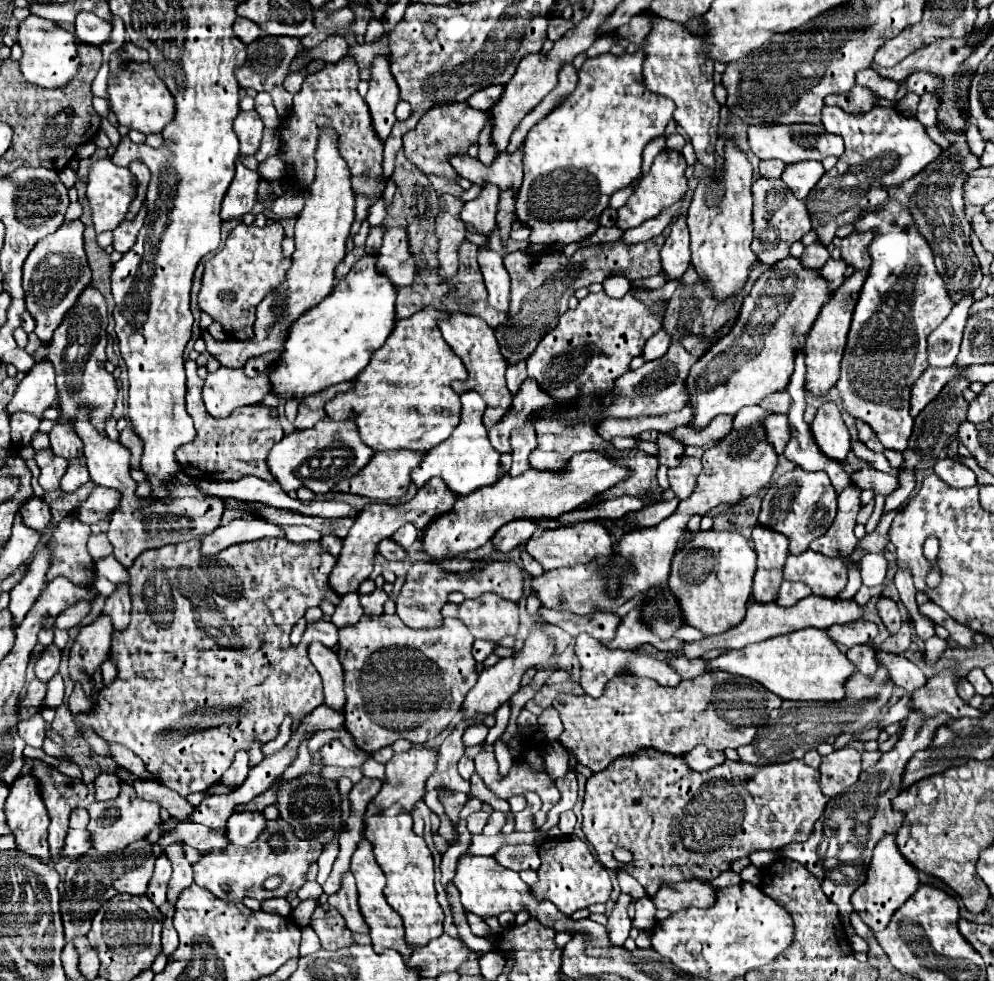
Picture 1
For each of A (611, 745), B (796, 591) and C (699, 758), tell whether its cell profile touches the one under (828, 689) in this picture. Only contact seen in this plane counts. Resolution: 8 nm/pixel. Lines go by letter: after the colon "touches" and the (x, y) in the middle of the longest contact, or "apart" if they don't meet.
A: touches (747, 678)
B: apart
C: apart

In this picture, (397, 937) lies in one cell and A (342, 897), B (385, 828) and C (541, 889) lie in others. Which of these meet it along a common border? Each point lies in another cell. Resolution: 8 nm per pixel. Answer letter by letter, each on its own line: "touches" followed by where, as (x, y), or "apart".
A: touches (357, 902)
B: touches (384, 894)
C: apart

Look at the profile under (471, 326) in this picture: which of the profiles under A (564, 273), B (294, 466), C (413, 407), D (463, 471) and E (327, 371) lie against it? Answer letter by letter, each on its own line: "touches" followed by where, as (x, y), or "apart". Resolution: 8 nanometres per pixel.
A: touches (499, 346)
B: apart
C: touches (455, 354)
D: touches (485, 405)
E: apart

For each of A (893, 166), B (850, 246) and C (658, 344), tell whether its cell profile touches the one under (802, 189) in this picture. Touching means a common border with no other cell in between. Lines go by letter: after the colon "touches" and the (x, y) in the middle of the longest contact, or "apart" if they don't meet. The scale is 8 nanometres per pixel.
A: touches (814, 186)
B: apart
C: apart

